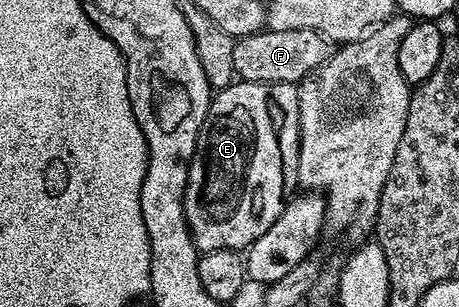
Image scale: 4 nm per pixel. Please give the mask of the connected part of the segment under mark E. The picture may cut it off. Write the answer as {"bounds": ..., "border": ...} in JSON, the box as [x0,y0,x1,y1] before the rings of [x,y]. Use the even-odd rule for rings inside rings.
{"bounds":[184,80,300,253],"border":[[[249,80],[233,82],[212,97],[212,105],[200,127],[196,152],[188,167],[188,181],[184,191],[184,217],[197,253],[210,250],[247,250],[283,212],[284,152],[280,149],[280,132],[276,120],[295,121],[300,115],[296,84],[259,84]]]}

